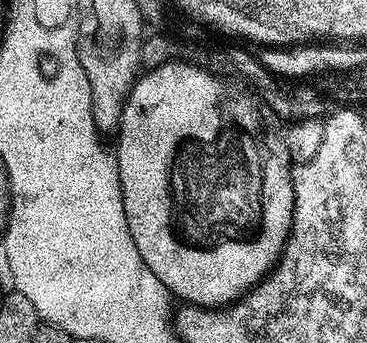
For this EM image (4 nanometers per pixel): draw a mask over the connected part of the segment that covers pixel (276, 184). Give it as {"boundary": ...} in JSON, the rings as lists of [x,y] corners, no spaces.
{"boundary":[[[169,61],[163,66],[145,69],[133,82],[132,91],[122,108],[118,133],[115,135],[117,138],[114,153],[122,188],[122,208],[126,208],[126,224],[130,228],[130,236],[134,236],[134,248],[138,248],[138,256],[142,256],[146,268],[150,268],[150,272],[154,272],[154,276],[158,276],[158,280],[166,284],[169,292],[174,291],[175,297],[181,303],[219,308],[244,297],[276,265],[292,227],[294,163],[285,146],[272,146],[272,158],[268,158],[268,175],[264,178],[264,195],[270,201],[269,206],[264,209],[264,234],[260,234],[260,242],[252,242],[249,246],[220,246],[220,250],[212,250],[212,254],[188,254],[188,250],[172,246],[172,238],[168,238],[166,204],[169,193],[169,155],[178,147],[183,136],[206,139],[216,134],[220,127],[220,117],[216,113],[220,107],[221,79],[199,68],[199,65],[189,64],[187,61]]]}

